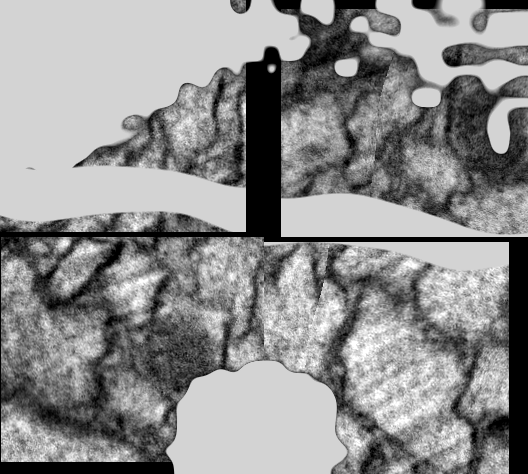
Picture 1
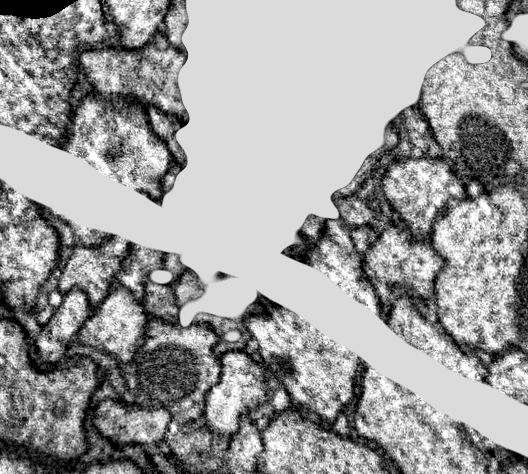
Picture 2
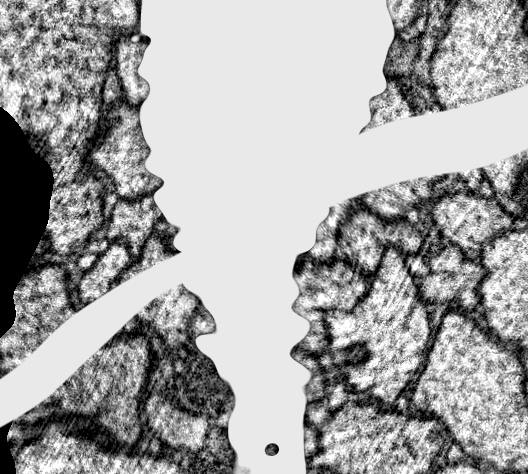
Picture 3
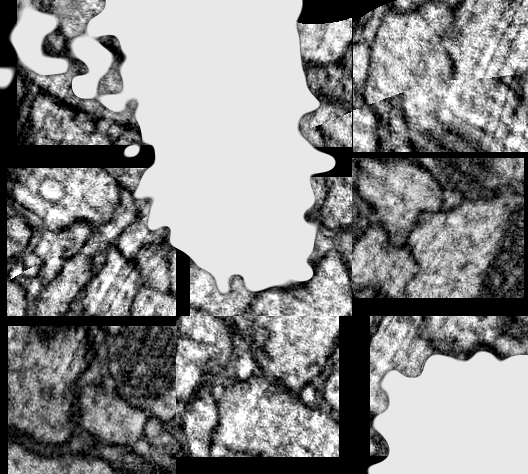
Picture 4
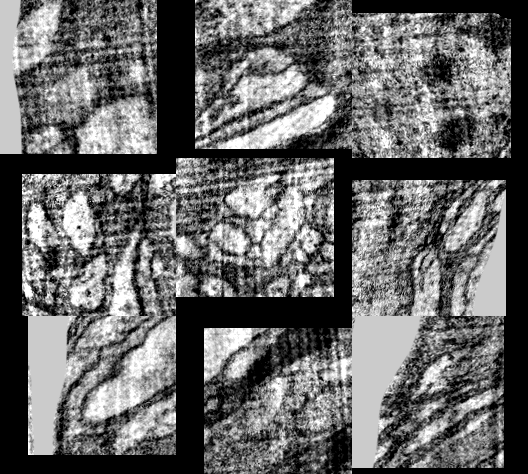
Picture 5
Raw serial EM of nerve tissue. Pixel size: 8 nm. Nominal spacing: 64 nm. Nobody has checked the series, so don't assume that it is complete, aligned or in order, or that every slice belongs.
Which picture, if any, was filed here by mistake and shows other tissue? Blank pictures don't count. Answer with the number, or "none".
5

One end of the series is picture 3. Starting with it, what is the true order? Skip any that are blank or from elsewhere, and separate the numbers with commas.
3, 2, 4, 1

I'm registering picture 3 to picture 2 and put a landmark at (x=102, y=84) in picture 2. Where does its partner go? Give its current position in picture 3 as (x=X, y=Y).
(x=131, y=68)

